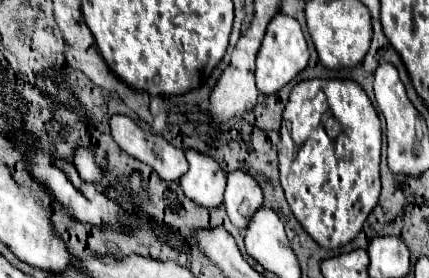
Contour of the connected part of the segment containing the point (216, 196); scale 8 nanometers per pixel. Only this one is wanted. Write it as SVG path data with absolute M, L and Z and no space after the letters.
M185 150L185 158L189 162L189 170L179 180L183 192L203 208L223 204L225 172L221 166L211 156L197 150Z

